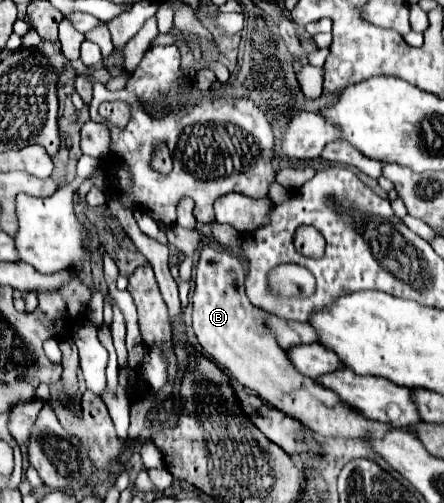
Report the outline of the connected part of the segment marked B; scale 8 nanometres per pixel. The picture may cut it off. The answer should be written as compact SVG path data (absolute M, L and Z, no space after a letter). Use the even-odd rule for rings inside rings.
M210 246L202 248L202 272L196 280L194 290L194 310L192 324L196 338L204 352L226 372L236 378L242 386L254 390L264 402L286 412L296 418L300 424L310 428L316 434L330 438L352 438L352 440L368 440L368 438L384 438L390 430L414 432L410 426L390 426L382 422L370 422L362 418L362 414L354 414L350 406L342 406L338 396L332 390L326 390L314 378L306 378L298 374L294 366L290 366L290 358L286 358L286 350L282 350L266 330L266 310L252 306L244 292L244 266L238 256L230 252L218 252Z

